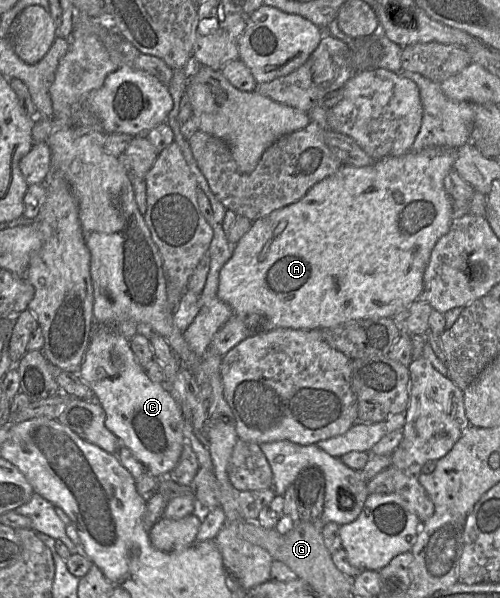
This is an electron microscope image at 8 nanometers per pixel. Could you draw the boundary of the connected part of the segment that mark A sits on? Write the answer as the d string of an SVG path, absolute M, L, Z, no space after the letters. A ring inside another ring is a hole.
M434 146L420 152L408 151L399 156L388 156L368 166L343 165L331 176L316 183L298 201L277 209L269 215L253 221L250 230L234 246L231 258L219 274L217 295L227 303L233 314L242 318L252 332L277 328L323 329L335 327L350 320L392 318L417 300L423 289L423 274L437 241L448 232L454 218L453 203L444 188L444 178L453 168L457 148Z

